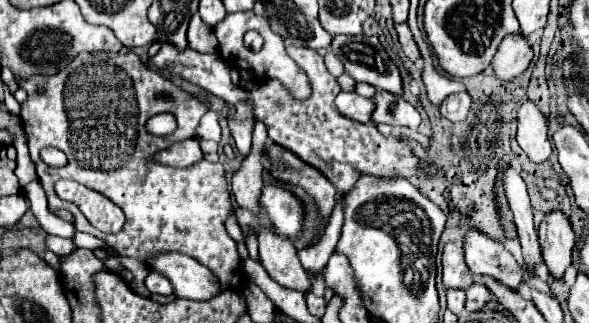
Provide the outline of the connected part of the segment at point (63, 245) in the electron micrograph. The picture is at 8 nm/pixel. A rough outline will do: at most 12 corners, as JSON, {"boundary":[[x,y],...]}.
{"boundary":[[48,235],[46,246],[59,257],[77,248],[71,239]]}

